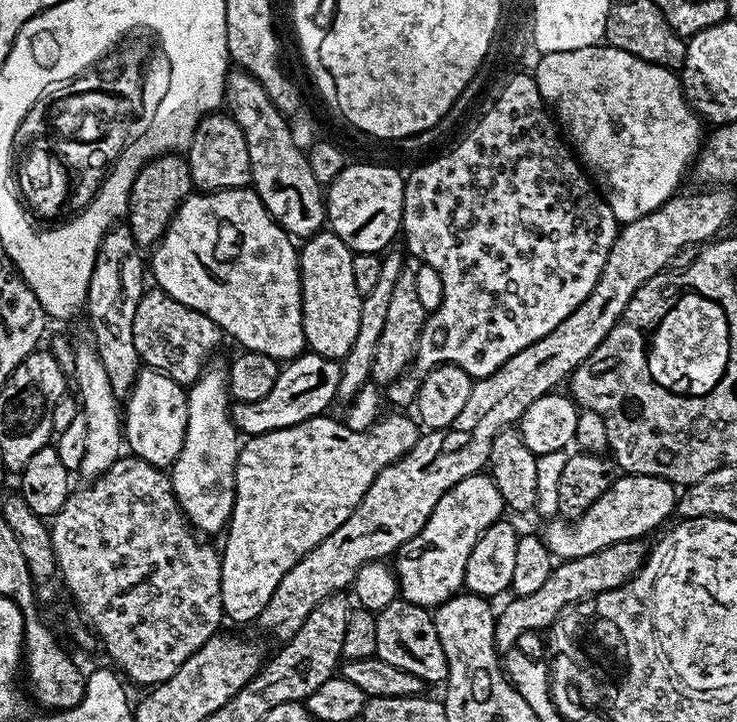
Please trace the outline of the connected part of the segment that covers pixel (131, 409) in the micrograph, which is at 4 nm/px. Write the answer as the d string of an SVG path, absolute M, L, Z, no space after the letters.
M141 367L122 408L127 451L140 460L150 462L150 466L171 469L178 454L182 454L182 444L186 442L187 414L188 394L185 385L158 369Z

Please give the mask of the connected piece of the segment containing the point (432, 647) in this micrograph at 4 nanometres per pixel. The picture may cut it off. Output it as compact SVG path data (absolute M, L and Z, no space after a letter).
M397 598L385 604L382 611L375 613L375 618L377 622L375 655L380 656L382 662L390 662L390 666L398 666L398 670L407 670L409 674L418 674L418 678L422 678L428 686L447 681L446 650L442 650L436 621L429 609Z

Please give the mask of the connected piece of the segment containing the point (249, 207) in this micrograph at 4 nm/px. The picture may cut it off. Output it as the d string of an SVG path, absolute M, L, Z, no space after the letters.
M251 187L201 191L187 196L160 243L151 249L150 256L150 276L156 279L155 287L215 320L223 335L233 336L241 349L269 355L279 362L293 360L305 351L298 248L293 237L284 232L266 206L262 206Z

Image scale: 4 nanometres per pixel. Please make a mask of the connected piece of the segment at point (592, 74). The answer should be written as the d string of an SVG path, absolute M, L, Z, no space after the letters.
M607 46L546 52L539 59L534 67L538 90L563 131L570 137L575 155L590 173L595 187L610 206L617 222L621 225L634 222L658 210L668 199L677 195L679 188L676 187L684 171L687 168L689 171L696 153L700 151L702 120L685 100L681 81L673 69L654 66L634 58L634 54L626 54L626 50Z

